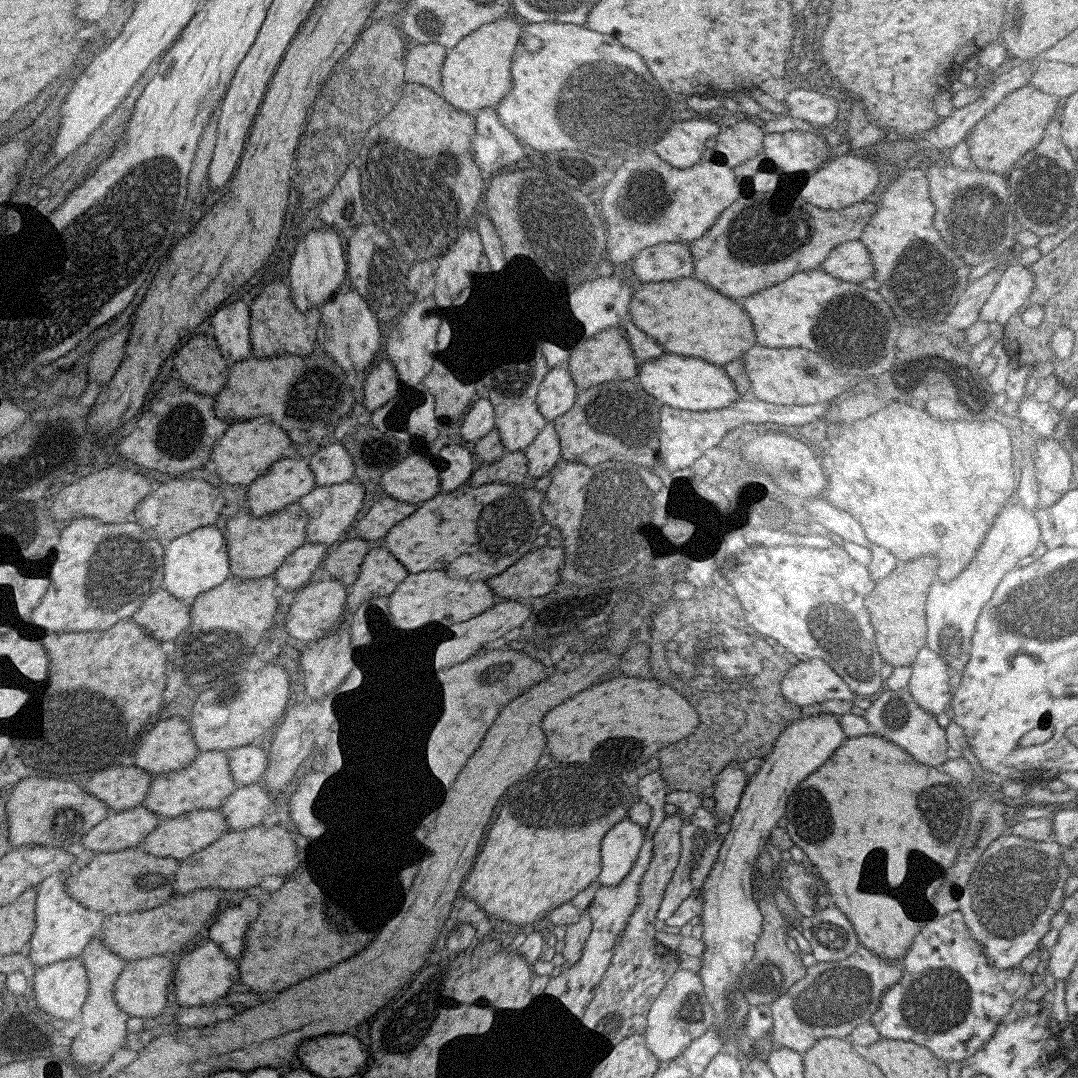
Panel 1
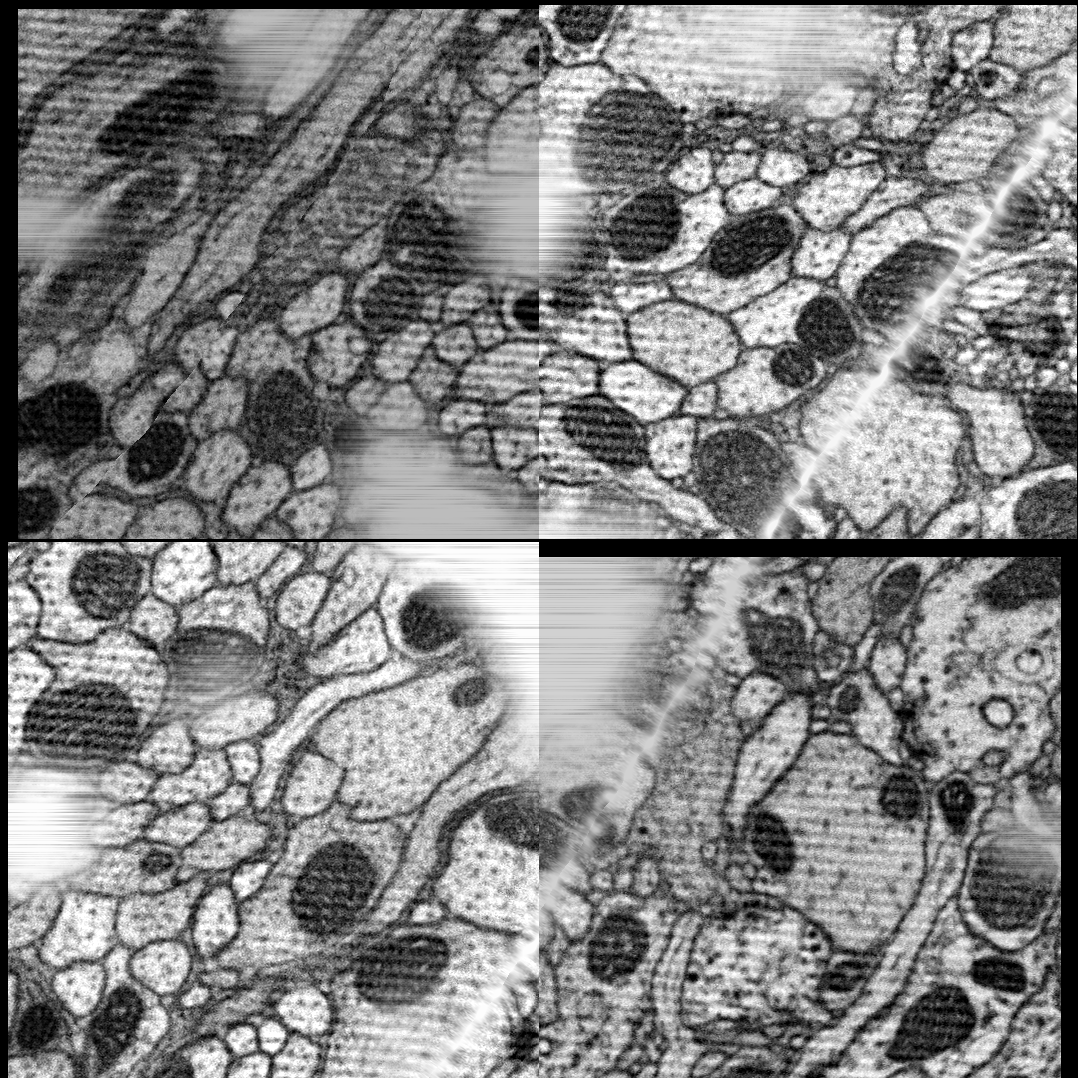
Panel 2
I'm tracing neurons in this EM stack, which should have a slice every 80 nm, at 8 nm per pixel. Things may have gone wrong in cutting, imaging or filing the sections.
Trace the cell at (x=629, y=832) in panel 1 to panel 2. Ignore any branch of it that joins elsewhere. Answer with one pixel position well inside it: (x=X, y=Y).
(x=571, y=911)

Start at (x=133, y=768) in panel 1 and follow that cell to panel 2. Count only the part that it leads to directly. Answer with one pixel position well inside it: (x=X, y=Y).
(x=124, y=785)

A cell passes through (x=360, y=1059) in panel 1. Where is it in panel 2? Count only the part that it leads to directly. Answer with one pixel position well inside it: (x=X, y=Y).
(x=305, y=1011)

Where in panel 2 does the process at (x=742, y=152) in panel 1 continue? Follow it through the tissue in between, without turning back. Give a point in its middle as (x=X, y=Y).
(x=736, y=165)

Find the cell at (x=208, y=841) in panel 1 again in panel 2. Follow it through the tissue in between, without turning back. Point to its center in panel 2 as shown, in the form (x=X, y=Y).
(x=180, y=828)

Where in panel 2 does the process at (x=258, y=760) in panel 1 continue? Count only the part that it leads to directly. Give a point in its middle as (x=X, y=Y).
(x=243, y=756)

